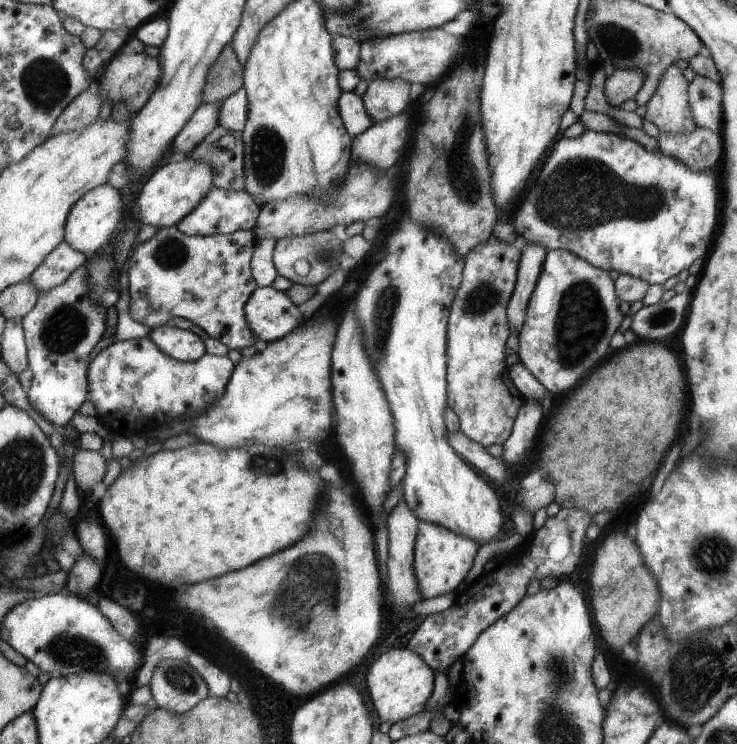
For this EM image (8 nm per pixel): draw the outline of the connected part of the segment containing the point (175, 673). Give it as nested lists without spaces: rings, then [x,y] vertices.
[[[163,658],[151,674],[149,690],[163,710],[181,714],[207,696],[205,681],[184,659]]]

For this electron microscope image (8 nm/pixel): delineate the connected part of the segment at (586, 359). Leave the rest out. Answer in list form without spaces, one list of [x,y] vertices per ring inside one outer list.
[[[563,249],[546,251],[541,272],[525,309],[525,322],[515,340],[519,360],[553,398],[571,390],[607,352],[609,338],[621,322],[613,282],[607,271]]]

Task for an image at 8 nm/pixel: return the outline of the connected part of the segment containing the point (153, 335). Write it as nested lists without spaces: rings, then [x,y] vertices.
[[[161,325],[150,329],[148,337],[163,354],[181,362],[193,362],[205,354],[205,344],[192,331]]]

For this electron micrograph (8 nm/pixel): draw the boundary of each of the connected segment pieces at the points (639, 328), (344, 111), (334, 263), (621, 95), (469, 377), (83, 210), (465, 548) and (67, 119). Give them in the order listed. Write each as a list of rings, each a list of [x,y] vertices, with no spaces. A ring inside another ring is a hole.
[[[690,292],[675,294],[665,302],[643,305],[632,314],[630,330],[637,340],[669,342],[669,336],[677,336],[688,315]]]
[[[342,91],[338,98],[338,113],[352,140],[354,136],[371,126],[371,118],[367,116],[362,97],[357,96],[353,91]]]
[[[315,233],[280,238],[275,241],[272,261],[279,276],[283,276],[292,283],[313,284],[315,287],[315,284],[323,282],[327,276],[331,276],[339,268],[339,260],[341,260],[341,252],[343,252],[341,246],[343,246],[343,242],[337,242],[337,238],[333,238],[333,242],[317,242]]]
[[[614,69],[606,74],[603,85],[604,99],[611,107],[634,98],[643,84],[641,70]]]
[[[495,242],[475,246],[464,256],[461,284],[455,290],[453,302],[447,316],[446,340],[446,406],[457,415],[459,431],[469,440],[483,447],[502,444],[513,432],[514,418],[522,408],[523,398],[513,380],[509,380],[510,370],[503,364],[505,340],[509,336],[506,308],[513,296],[513,284],[517,284],[517,274],[522,251],[515,242]]]
[[[105,183],[88,190],[70,209],[66,218],[64,241],[81,254],[90,257],[113,237],[122,218],[122,209],[122,195],[115,187]]]
[[[419,521],[413,548],[413,576],[419,589],[421,599],[435,598],[447,592],[454,592],[453,588],[465,578],[473,558],[477,552],[477,542],[470,538],[463,538],[447,527]]]
[[[93,83],[87,90],[83,90],[75,97],[65,109],[61,116],[54,122],[50,136],[61,134],[61,132],[73,132],[83,130],[95,122],[100,112],[102,95],[99,94],[97,83]]]

